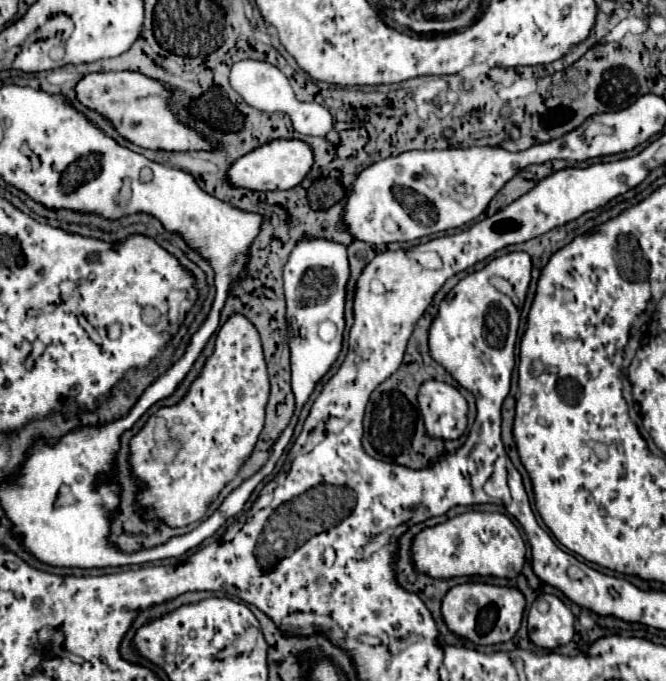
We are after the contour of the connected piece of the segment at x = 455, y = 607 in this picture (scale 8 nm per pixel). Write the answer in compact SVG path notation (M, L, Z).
M461 583L447 591L441 611L447 627L459 637L473 641L475 645L493 645L509 641L517 633L525 611L525 595L517 587L499 587L491 583Z

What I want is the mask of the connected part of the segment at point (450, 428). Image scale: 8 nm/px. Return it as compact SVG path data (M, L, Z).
M425 381L419 389L419 409L431 437L457 439L467 427L467 401L449 383Z

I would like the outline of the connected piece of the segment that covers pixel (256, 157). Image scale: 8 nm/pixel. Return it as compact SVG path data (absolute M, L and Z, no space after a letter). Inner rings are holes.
M275 139L259 149L247 153L245 157L237 159L229 169L229 181L235 187L245 187L253 191L275 191L275 189L291 189L297 187L315 163L313 149L299 139Z

